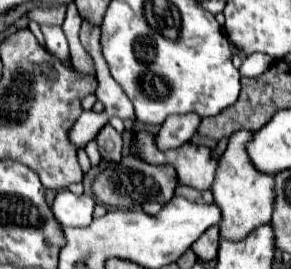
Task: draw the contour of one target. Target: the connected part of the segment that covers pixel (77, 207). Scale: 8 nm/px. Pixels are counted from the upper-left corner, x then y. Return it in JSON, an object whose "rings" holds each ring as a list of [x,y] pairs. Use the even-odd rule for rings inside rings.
{"rings":[[[69,190],[57,192],[57,198],[53,202],[53,214],[63,226],[89,226],[93,222],[93,210],[95,200],[91,196],[75,196]]]}

